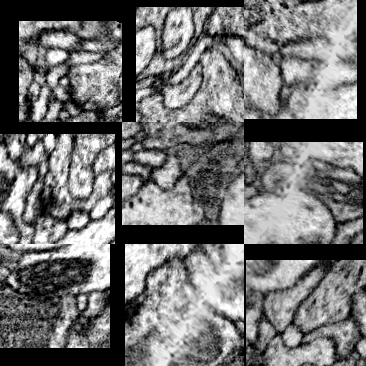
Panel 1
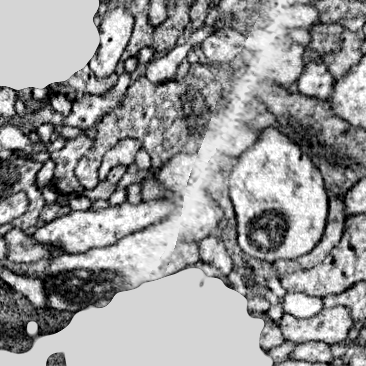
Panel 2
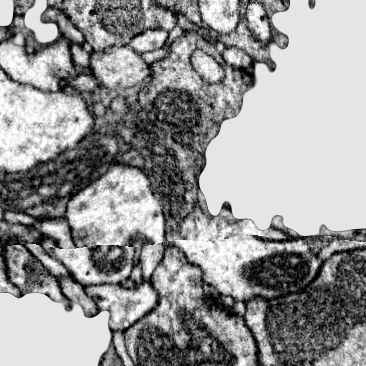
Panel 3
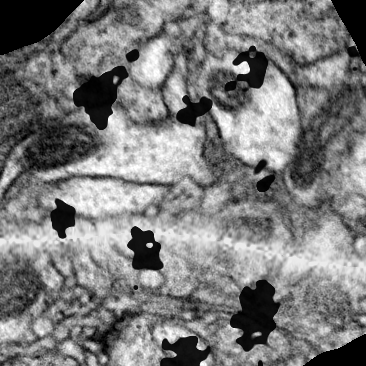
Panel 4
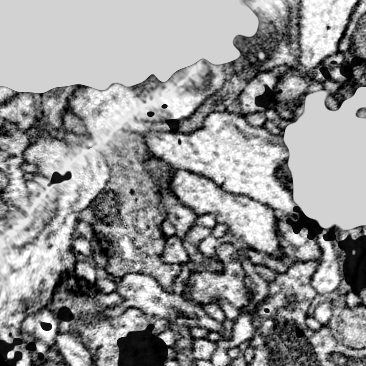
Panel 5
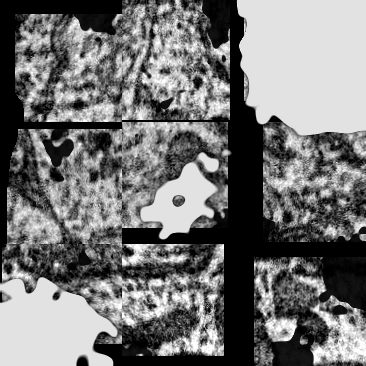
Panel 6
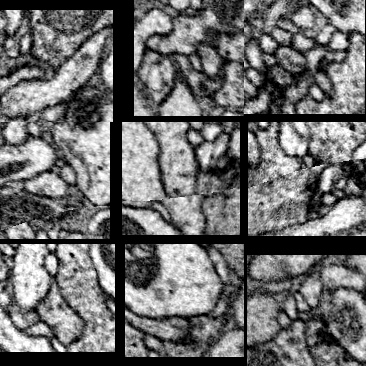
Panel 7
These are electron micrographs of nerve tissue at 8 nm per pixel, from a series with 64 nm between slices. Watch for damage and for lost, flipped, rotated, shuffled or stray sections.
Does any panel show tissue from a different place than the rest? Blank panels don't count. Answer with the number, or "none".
6

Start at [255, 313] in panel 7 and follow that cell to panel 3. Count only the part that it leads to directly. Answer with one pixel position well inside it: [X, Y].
[119, 68]

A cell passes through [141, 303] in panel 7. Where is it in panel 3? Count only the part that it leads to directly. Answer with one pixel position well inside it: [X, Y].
[116, 221]

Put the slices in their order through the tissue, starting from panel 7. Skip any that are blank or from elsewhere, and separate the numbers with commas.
7, 5, 2, 4, 1, 3

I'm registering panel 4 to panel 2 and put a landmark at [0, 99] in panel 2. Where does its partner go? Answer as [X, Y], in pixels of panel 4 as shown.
[56, 361]

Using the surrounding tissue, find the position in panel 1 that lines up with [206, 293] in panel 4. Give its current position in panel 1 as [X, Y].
[175, 84]

